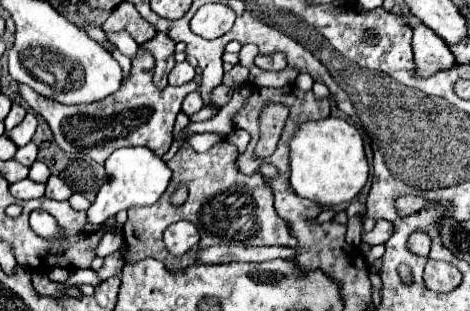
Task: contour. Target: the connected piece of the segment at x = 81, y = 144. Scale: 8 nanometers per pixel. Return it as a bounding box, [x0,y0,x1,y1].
[20,49,196,163]

